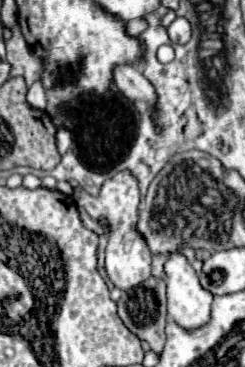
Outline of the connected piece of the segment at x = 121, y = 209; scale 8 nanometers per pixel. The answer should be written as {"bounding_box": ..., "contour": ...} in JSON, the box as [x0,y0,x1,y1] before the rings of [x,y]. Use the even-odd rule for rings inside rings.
{"bounding_box":[72,172,152,290],"contour":[[[122,172],[112,180],[106,180],[100,196],[92,196],[81,187],[75,188],[72,198],[79,208],[84,208],[94,220],[100,216],[108,218],[112,232],[106,246],[106,272],[110,282],[120,290],[130,290],[138,286],[142,280],[152,276],[152,254],[144,242],[144,238],[136,232],[138,222],[138,204],[140,204],[140,192],[138,182],[130,172]]]}

